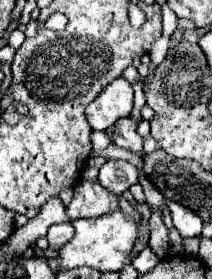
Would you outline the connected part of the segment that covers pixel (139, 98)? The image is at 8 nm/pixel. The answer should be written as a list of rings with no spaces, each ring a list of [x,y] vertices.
[[[139,76],[137,83],[135,83],[135,85],[132,86],[134,90],[134,106],[131,112],[131,116],[136,121],[141,120],[140,111],[142,107],[146,104],[145,94],[143,91],[143,83],[144,83],[144,78]]]

